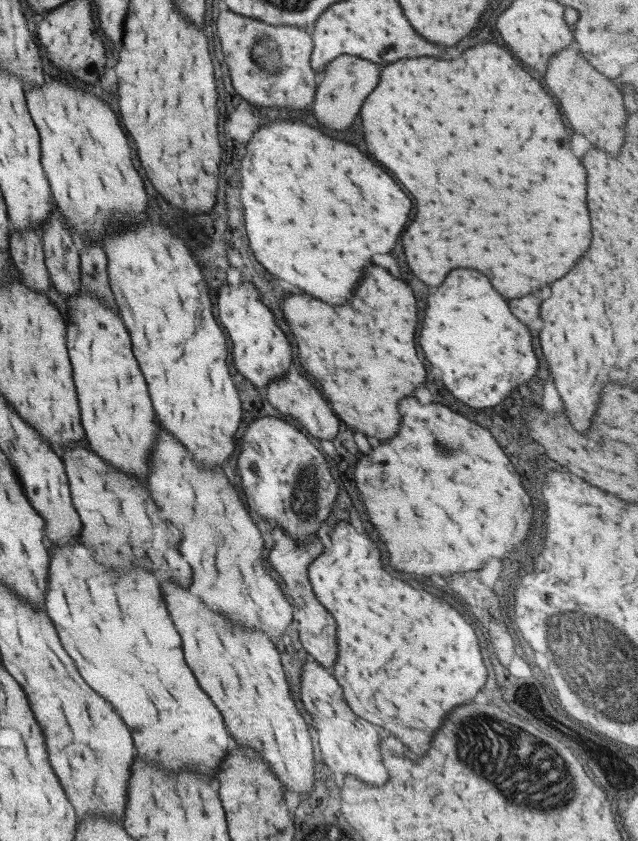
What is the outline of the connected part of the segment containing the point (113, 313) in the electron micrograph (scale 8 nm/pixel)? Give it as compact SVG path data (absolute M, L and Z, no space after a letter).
M83 287L66 302L69 310L66 344L85 438L110 466L134 479L146 480L158 424L154 422L156 412L134 356L129 332L118 311Z

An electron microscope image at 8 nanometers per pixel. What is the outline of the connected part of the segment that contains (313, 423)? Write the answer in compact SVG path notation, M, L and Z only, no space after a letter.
M292 366L288 376L283 376L278 380L275 378L270 384L270 388L266 388L266 398L268 402L278 409L278 412L284 414L284 416L292 416L294 420L300 422L301 427L312 434L314 438L320 438L320 440L332 440L336 434L338 434L338 426L340 426L340 420L334 416L332 408L328 406L328 402L322 398L322 394L312 388L310 380L300 372L298 366Z

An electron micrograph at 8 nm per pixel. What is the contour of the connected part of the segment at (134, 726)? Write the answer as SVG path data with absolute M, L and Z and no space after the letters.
M76 540L78 544L68 545L68 547L52 547L49 546L48 552L50 554L49 563L49 583L46 593L46 613L48 617L56 626L58 636L60 636L60 642L64 646L64 650L68 652L68 656L72 658L78 672L81 677L86 681L86 684L92 687L104 700L108 700L114 710L120 714L120 718L126 722L130 734L132 734L132 740L134 740L134 746L138 750L138 756L146 762L154 762L158 768L164 768L168 772L178 772L178 770L199 770L202 774L206 774L206 777L212 776L218 772L218 768L221 766L221 762L227 757L227 754L237 746L237 742L230 736L229 730L222 720L222 714L218 712L218 708L210 702L210 698L202 692L202 688L198 686L198 680L192 676L190 668L186 666L184 662L184 656L182 656L182 640L170 620L170 614L166 610L166 604L162 600L162 594L158 590L158 582L156 578L146 572L146 570L140 570L140 572L126 572L126 574L116 574L116 572L108 572L112 568L106 568L103 562L99 562L95 558L94 549L86 547L80 540Z

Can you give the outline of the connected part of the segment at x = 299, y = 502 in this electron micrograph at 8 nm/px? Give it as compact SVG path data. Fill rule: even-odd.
M260 418L248 426L240 444L238 468L250 510L266 520L274 520L299 542L305 542L318 532L338 496L338 484L322 452L316 450L304 433L278 418Z

